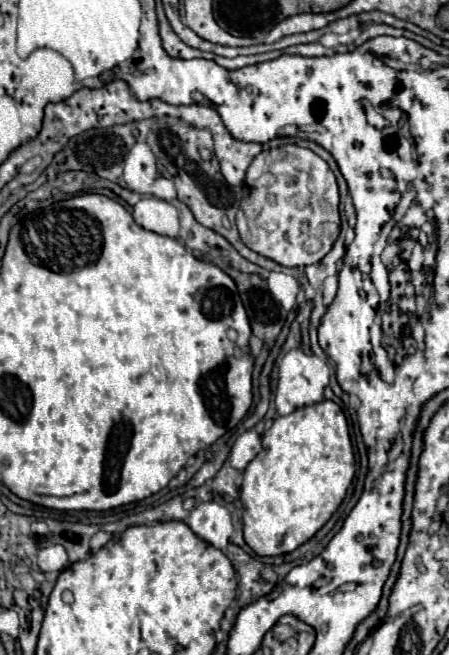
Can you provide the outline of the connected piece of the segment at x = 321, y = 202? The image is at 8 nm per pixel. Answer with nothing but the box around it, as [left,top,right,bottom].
[237,144,341,268]

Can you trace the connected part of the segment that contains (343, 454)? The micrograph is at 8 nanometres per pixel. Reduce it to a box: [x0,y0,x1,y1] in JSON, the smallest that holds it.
[243,400,355,556]

